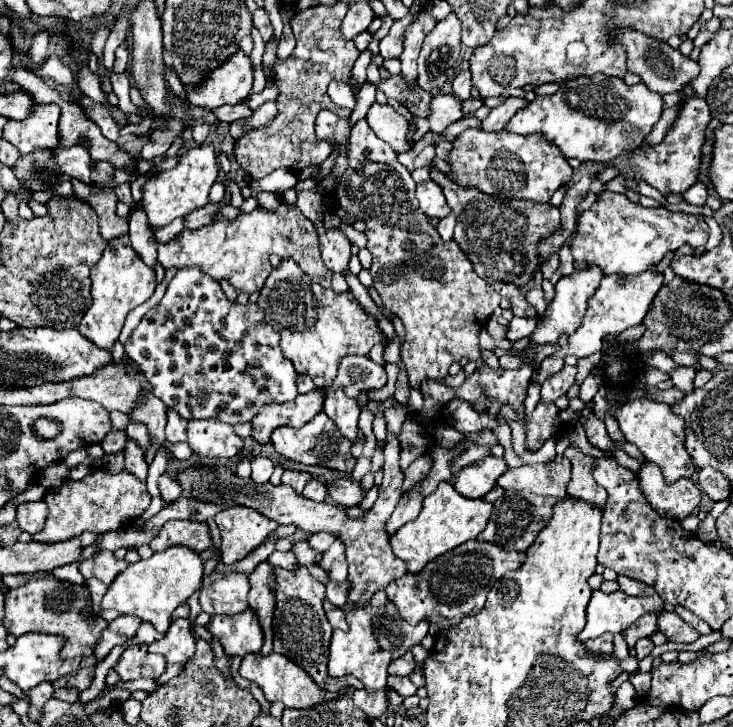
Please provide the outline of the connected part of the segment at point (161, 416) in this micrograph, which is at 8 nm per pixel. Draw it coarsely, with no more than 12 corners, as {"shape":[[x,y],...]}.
{"shape":[[154,394],[132,410],[130,420],[144,424],[152,444],[146,464],[162,448],[166,406]]}

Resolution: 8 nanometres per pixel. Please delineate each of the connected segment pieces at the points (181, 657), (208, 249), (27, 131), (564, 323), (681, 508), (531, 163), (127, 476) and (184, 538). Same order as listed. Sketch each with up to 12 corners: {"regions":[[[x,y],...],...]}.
{"regions":[[[174,618],[170,630],[148,646],[168,664],[186,664],[196,650],[190,620]],[[258,206],[158,244],[164,268],[200,266],[256,292],[272,254],[328,288],[312,222]],[[56,104],[8,120],[2,138],[20,154],[58,148]],[[574,270],[554,284],[556,296],[530,346],[572,334],[604,274]],[[642,464],[638,488],[658,514],[684,520],[702,498],[698,484],[666,484],[662,470]],[[468,128],[446,176],[548,202],[572,178],[544,134]],[[96,470],[46,494],[36,542],[130,526],[150,506],[130,472]],[[168,520],[150,542],[154,552],[178,544],[212,546],[208,524]]]}

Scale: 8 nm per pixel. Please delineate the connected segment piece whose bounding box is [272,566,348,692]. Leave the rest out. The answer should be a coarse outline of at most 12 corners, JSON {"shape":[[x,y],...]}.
{"shape":[[274,568],[274,652],[324,690],[348,686],[326,670],[332,626],[324,586]]}

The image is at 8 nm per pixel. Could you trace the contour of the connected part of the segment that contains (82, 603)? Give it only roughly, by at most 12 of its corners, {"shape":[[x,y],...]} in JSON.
{"shape":[[52,574],[4,592],[12,636],[64,636],[68,658],[88,658],[108,622],[90,588]]}

